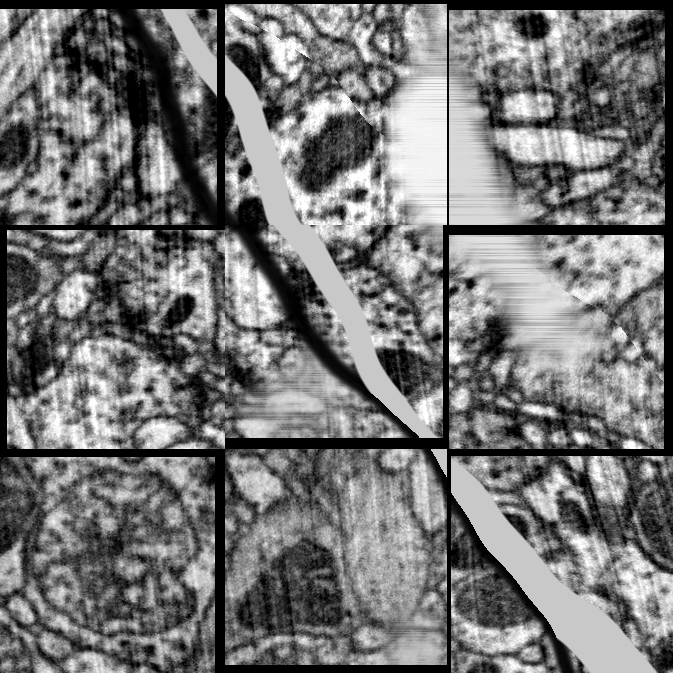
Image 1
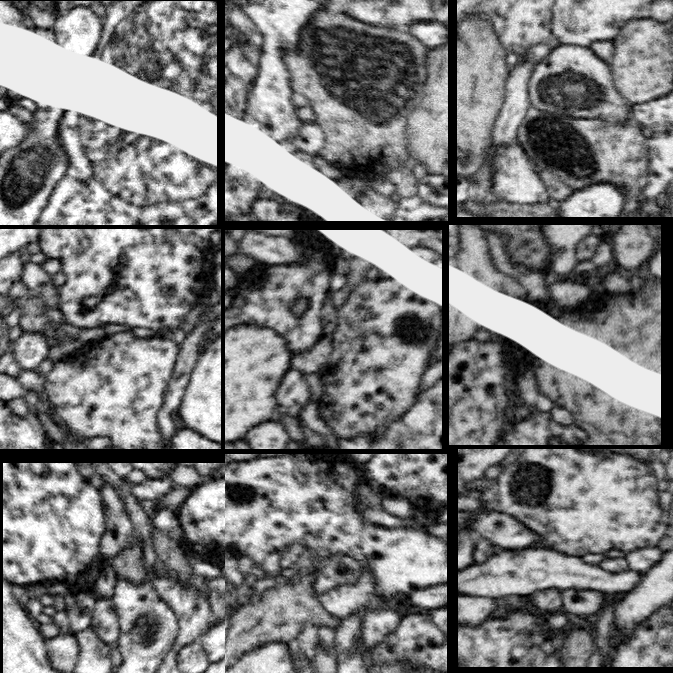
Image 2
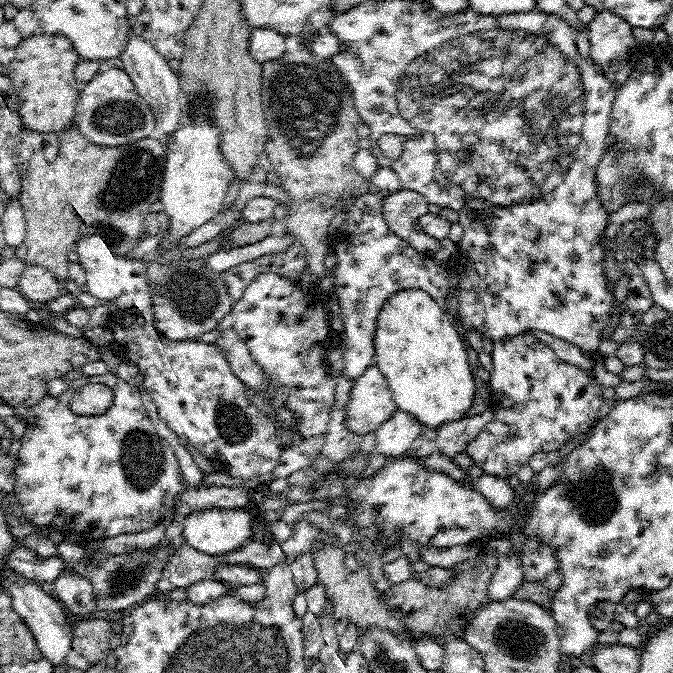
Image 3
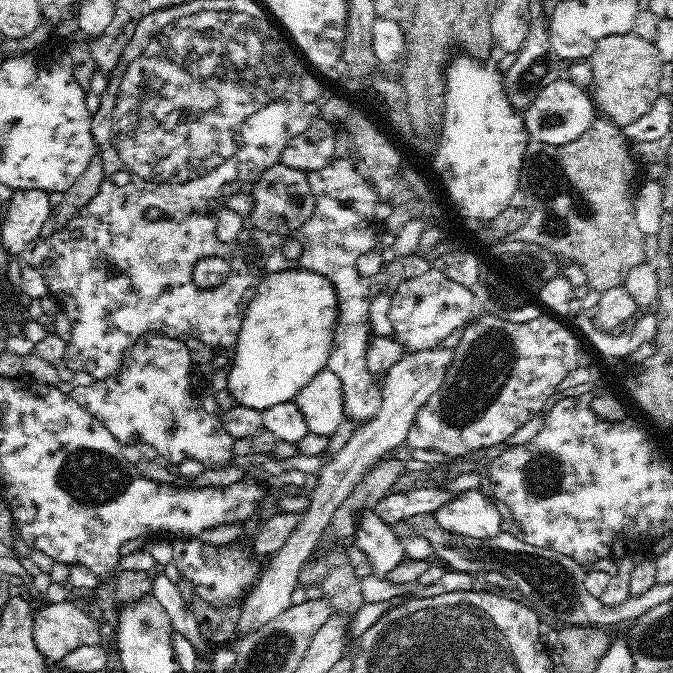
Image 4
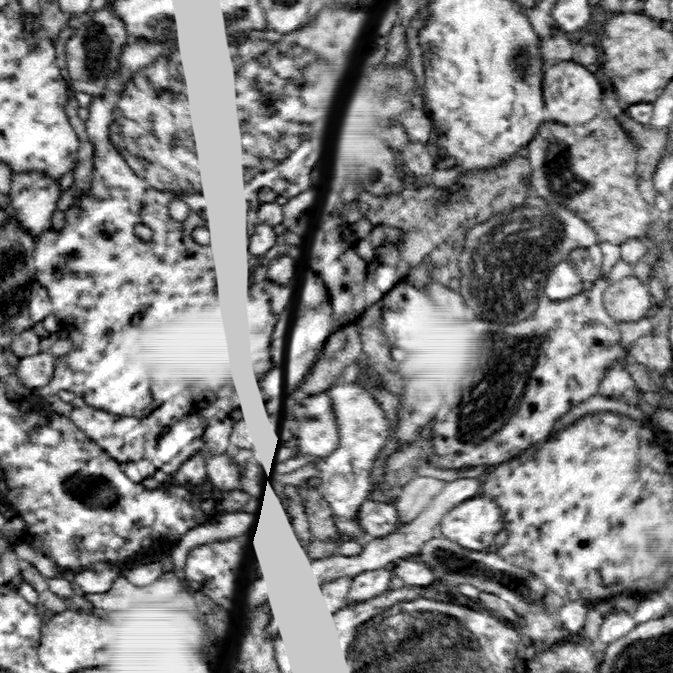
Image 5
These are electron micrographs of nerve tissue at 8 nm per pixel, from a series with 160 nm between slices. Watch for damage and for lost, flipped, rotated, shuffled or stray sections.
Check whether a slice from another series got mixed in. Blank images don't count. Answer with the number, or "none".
none

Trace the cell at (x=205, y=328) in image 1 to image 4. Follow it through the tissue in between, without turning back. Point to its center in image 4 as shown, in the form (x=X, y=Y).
(x=156, y=397)

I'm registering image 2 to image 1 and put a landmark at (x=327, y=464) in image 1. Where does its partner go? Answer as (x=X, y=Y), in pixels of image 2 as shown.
(x=378, y=175)

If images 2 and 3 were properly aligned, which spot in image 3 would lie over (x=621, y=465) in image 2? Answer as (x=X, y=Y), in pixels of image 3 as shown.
(x=61, y=420)

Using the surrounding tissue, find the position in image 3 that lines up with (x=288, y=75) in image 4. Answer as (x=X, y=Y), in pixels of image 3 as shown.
(x=398, y=111)

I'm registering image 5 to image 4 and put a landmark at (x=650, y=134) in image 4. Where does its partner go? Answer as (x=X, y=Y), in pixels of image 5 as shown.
(x=661, y=113)

